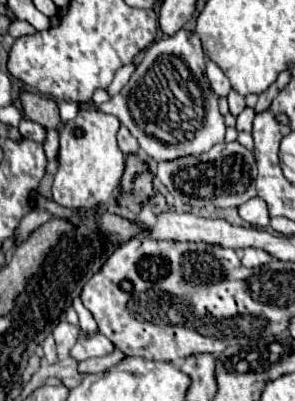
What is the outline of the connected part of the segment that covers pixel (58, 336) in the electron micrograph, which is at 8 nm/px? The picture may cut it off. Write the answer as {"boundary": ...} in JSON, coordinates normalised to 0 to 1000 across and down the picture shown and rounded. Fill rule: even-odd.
{"boundary":[[[207,800],[193,810],[193,820],[180,825],[180,845],[193,855],[193,885],[200,885],[200,900],[227,895],[234,890],[234,875],[241,865],[254,860],[254,840],[261,840],[268,820],[227,800]]]}

